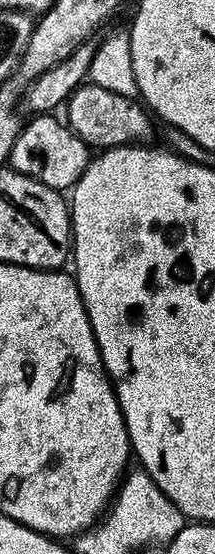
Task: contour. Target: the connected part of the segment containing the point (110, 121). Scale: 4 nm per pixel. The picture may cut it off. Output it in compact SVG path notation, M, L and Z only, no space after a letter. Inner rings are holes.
M87 81L71 92L64 103L65 110L64 121L72 133L80 136L80 140L84 140L87 146L99 151L111 150L114 146L150 144L155 141L155 119L141 101L128 96L116 96L116 92L108 92L108 88L100 88L92 81Z

